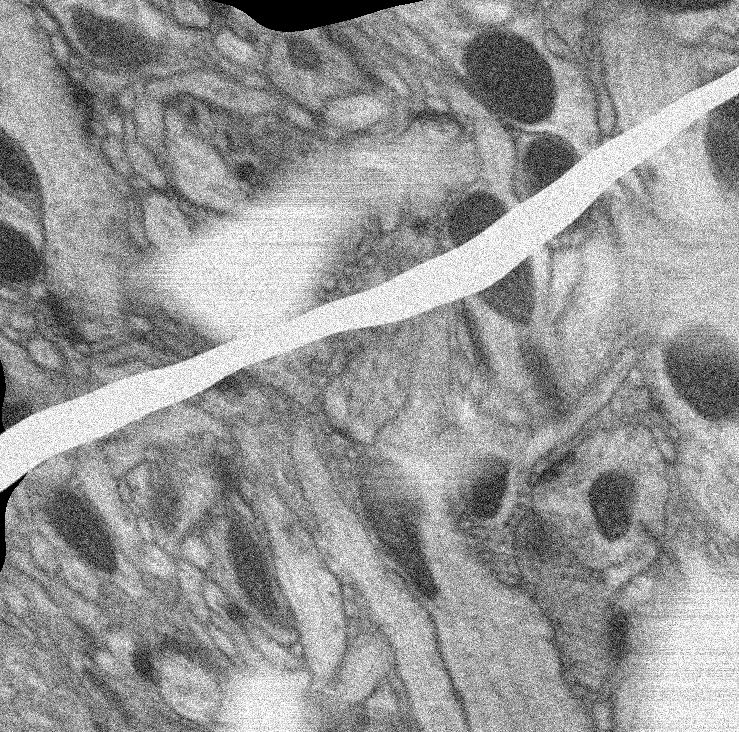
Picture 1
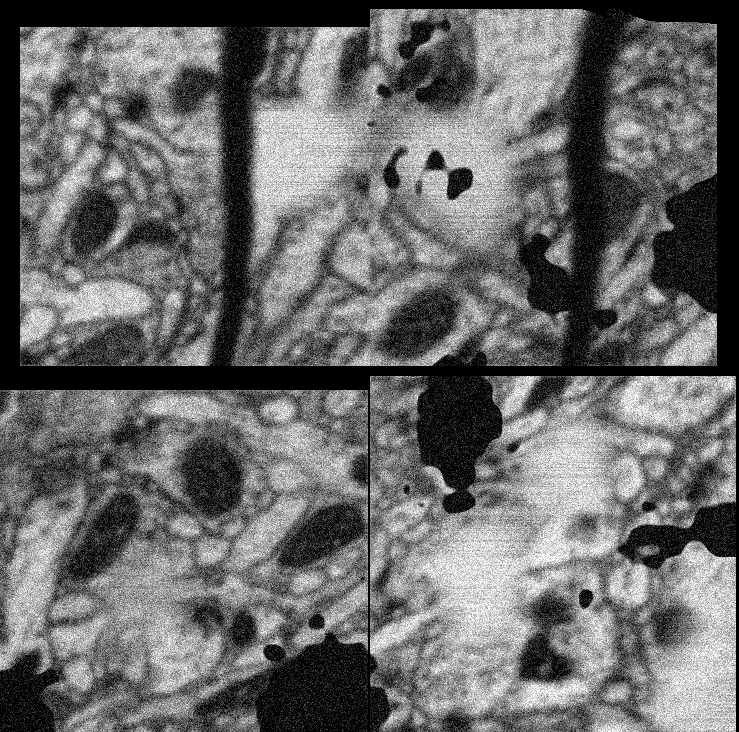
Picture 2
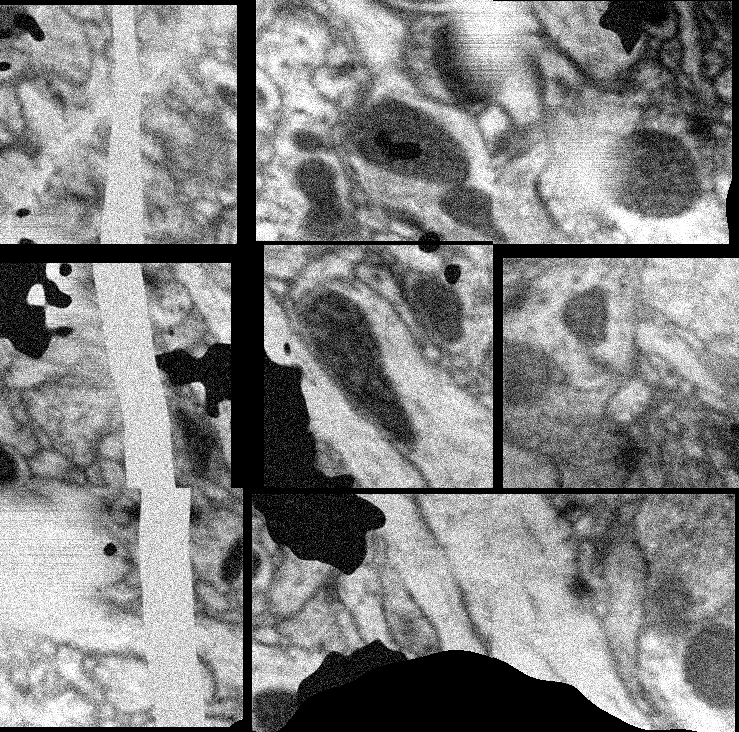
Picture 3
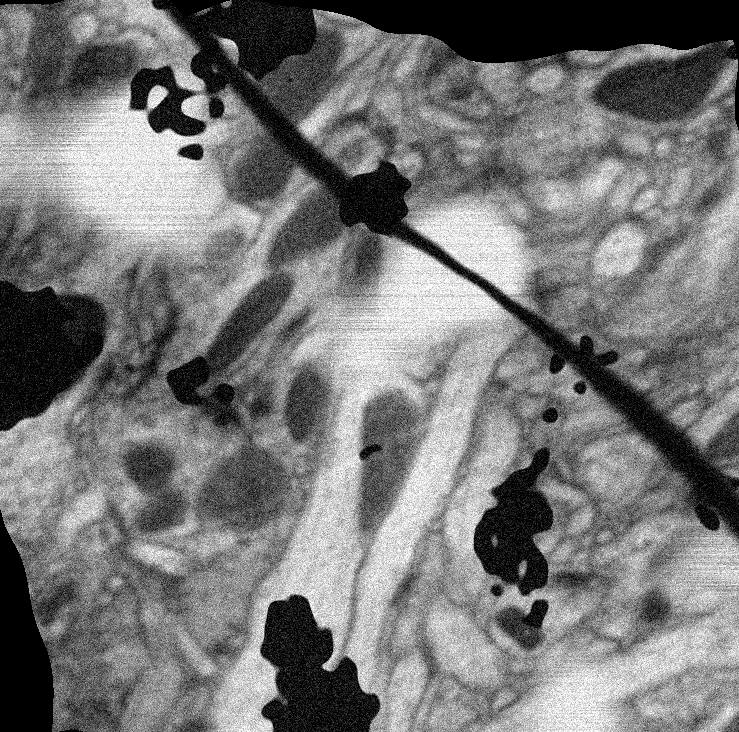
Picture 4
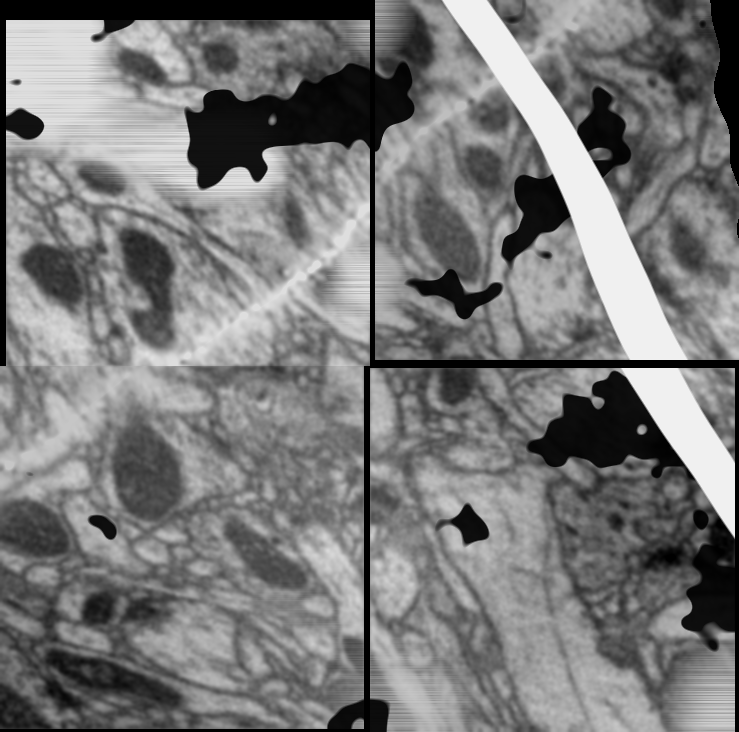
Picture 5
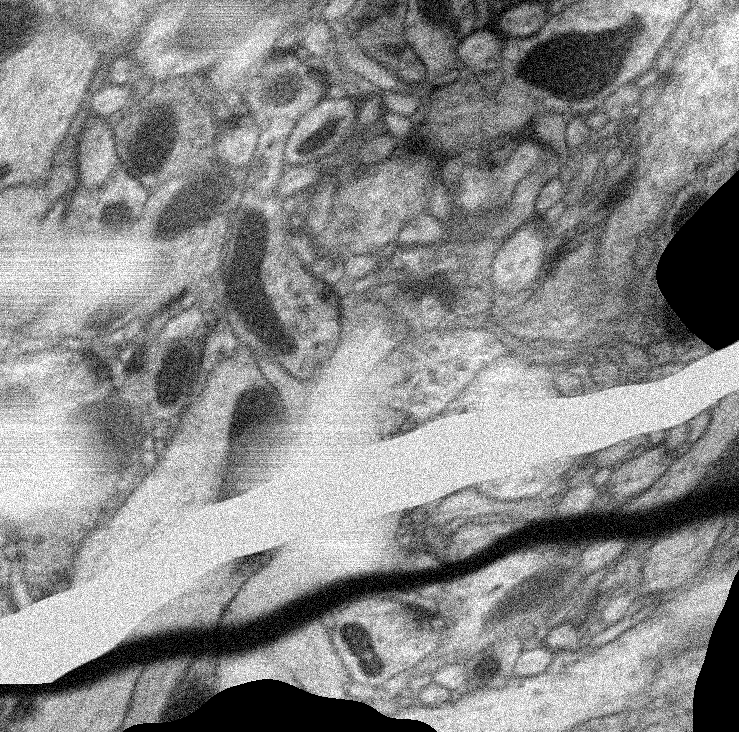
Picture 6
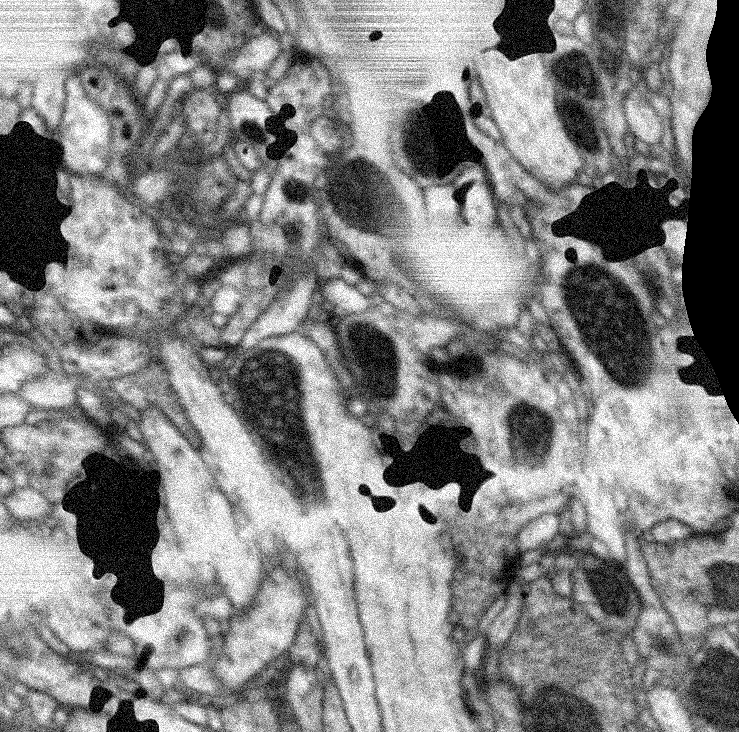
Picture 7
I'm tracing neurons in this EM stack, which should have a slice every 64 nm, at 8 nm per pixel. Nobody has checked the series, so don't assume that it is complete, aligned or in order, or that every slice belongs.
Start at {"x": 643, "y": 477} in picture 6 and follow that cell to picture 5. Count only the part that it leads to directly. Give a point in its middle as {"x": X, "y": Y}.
{"x": 1, "y": 380}

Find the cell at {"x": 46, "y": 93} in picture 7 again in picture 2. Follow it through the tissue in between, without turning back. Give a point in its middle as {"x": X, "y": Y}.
{"x": 625, "y": 475}

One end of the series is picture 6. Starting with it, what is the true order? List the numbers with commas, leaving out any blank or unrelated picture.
6, 4, 3, 7, 1, 2, 5

